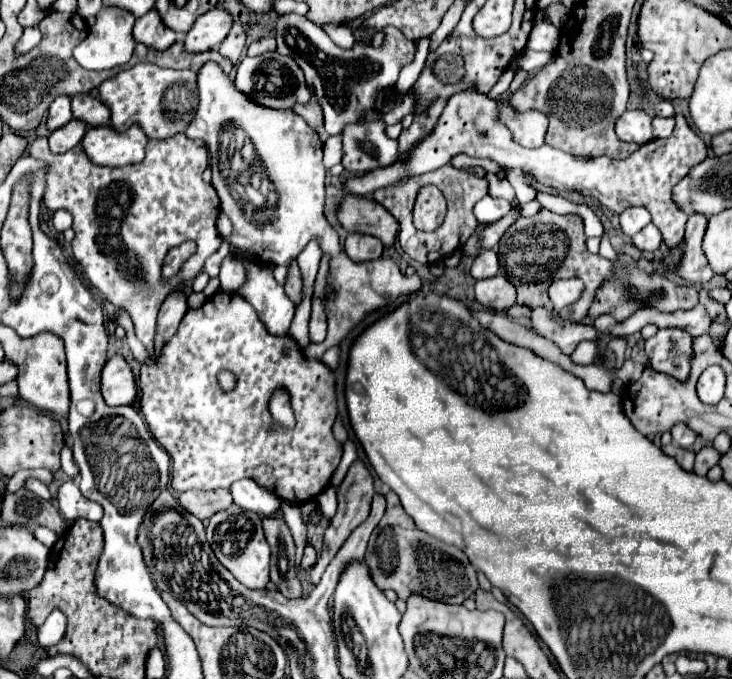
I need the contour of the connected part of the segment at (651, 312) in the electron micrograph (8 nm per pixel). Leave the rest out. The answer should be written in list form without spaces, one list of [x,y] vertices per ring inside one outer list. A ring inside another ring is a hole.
[[[698,305],[696,309],[690,309],[690,311],[672,311],[672,313],[644,307],[642,309],[642,327],[650,325],[650,323],[654,323],[658,329],[666,329],[666,327],[684,329],[692,337],[696,337],[700,333],[708,333],[712,319],[708,317],[704,305]]]

